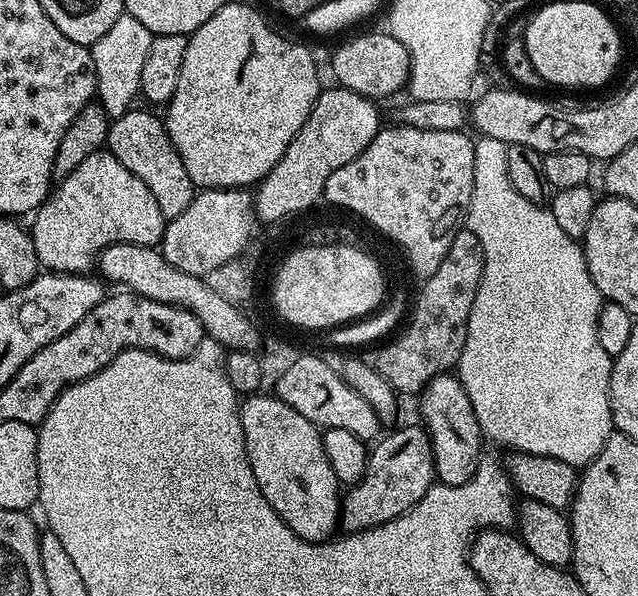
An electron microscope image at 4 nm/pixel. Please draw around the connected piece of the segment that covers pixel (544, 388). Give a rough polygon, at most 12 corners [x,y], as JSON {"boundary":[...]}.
{"boundary":[[475,142],[483,275],[457,377],[488,443],[586,467],[613,433],[576,239]]}

